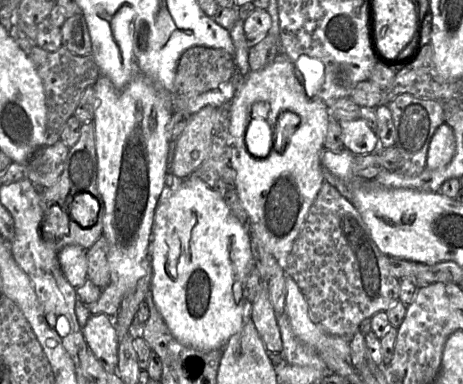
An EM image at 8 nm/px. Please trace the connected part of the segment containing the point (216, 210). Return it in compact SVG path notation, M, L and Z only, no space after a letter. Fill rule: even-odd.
M192 174L188 178L184 179L175 192L170 194L167 198L163 198L162 201L158 204L153 223L152 238L150 242L150 262L152 268L150 292L154 303L172 335L181 344L201 351L223 349L228 340L242 329L245 321L252 320L252 303L247 301L245 298L245 282L247 274L253 264L251 240L248 227L243 224L236 216L234 216L220 195L196 175Z

